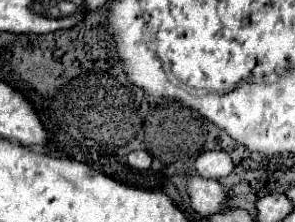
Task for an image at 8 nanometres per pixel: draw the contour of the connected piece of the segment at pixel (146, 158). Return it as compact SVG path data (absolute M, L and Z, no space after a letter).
M133 151L133 153L129 153L127 163L133 169L149 169L151 167L151 155L147 151Z

